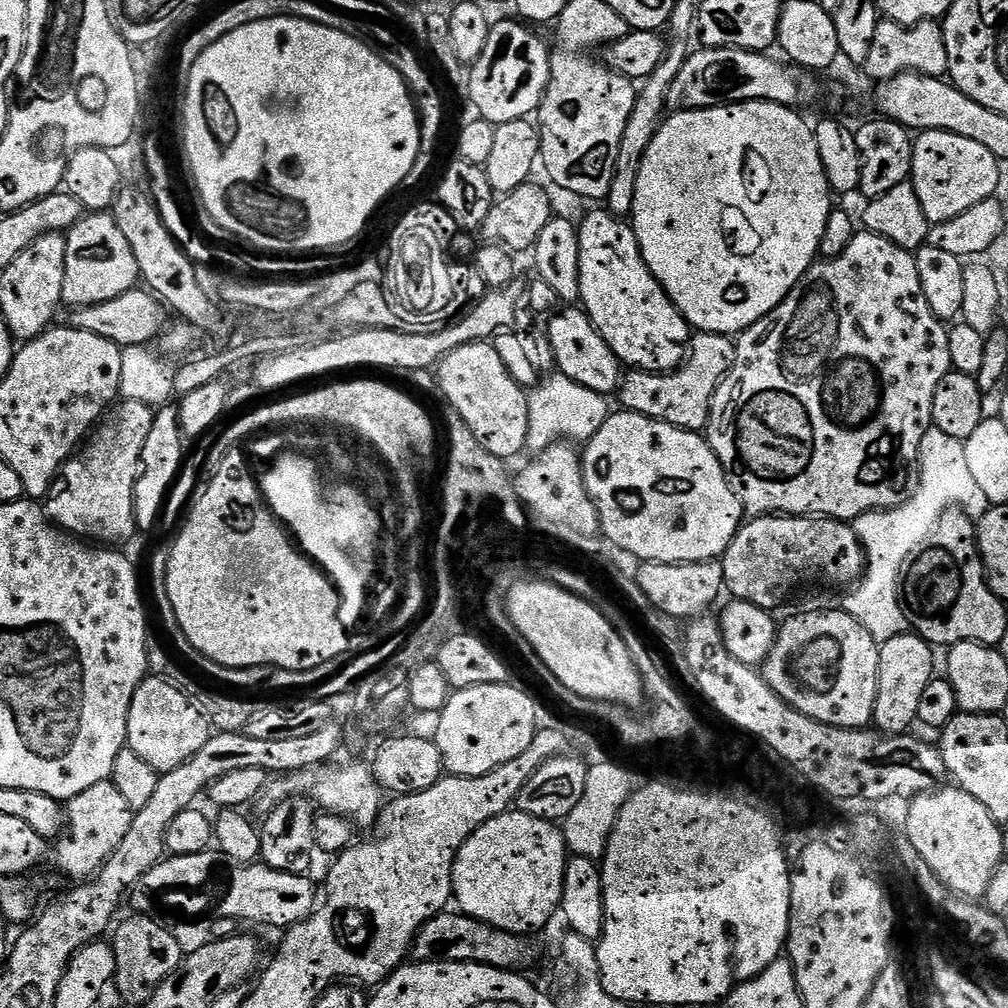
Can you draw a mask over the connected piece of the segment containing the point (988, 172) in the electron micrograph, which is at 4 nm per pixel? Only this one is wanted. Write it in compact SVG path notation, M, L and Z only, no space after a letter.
M920 132L912 146L910 182L929 225L935 226L966 214L978 202L993 199L1000 184L1000 168L1001 161L982 142L973 142L953 132Z

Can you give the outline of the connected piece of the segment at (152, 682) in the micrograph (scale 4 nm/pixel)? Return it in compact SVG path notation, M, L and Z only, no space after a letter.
M148 676L139 684L127 716L127 747L145 759L156 772L163 774L186 763L211 735L208 717L168 680Z

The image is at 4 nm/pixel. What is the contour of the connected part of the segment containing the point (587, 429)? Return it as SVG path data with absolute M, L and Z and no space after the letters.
M559 372L545 377L528 394L529 424L526 445L531 453L548 449L561 440L587 442L602 428L610 415L609 401Z

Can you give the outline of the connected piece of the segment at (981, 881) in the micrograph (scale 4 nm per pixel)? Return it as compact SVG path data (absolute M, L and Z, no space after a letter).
M959 786L951 787L941 787L915 797L907 805L908 821L902 828L946 887L966 900L976 902L986 894L994 870L998 870L1005 859L1004 836L1000 833L1001 825L978 798Z

